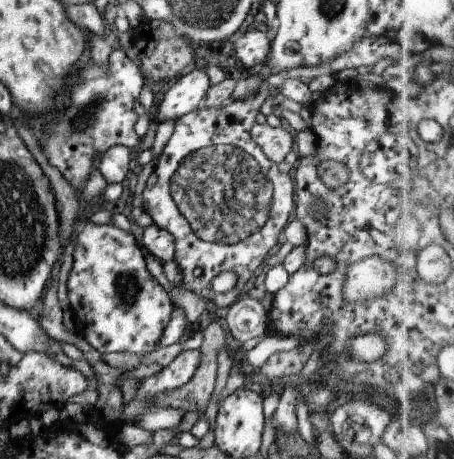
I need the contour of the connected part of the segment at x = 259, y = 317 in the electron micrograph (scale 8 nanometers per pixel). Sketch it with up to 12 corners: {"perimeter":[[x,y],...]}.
{"perimeter":[[246,292],[229,307],[229,333],[241,342],[268,329],[262,301]]}

